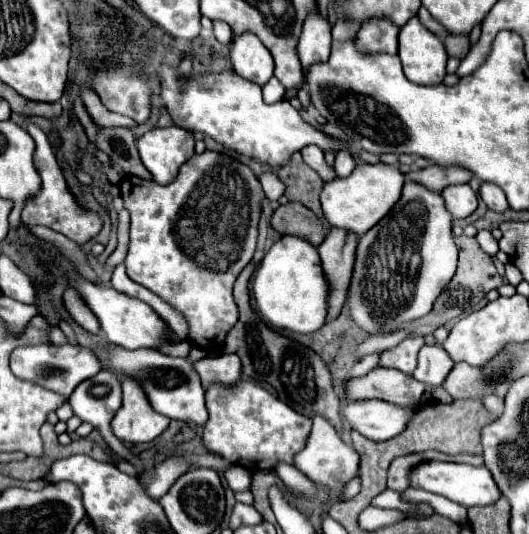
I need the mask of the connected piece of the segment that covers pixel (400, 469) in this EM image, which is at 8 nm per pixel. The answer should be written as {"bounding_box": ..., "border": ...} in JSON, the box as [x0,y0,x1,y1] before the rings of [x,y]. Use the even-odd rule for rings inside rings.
{"bounding_box":[387,450,441,492],"border":[[[427,450],[427,452],[415,452],[409,456],[397,458],[389,466],[389,478],[387,478],[387,488],[393,488],[397,492],[403,492],[409,488],[409,470],[415,468],[417,464],[427,462],[427,460],[441,460],[441,452],[437,450]]]}

